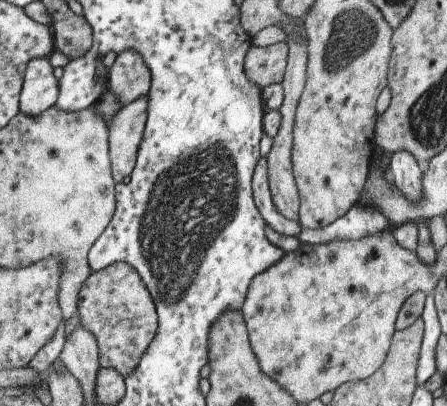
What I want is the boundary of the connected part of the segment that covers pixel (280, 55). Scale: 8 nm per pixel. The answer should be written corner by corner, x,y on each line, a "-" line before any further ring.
286,41
268,47
252,44
243,61
244,73
259,88
280,84
284,77
288,54
289,45

